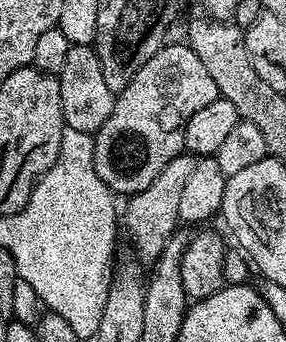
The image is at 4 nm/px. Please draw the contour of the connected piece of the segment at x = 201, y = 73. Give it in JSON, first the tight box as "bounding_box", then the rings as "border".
{"bounding_box":[93,43,219,198],"border":[[[189,43],[163,44],[159,52],[152,54],[152,58],[148,58],[148,62],[144,62],[144,66],[136,70],[136,78],[128,82],[123,92],[115,95],[112,114],[108,114],[108,122],[104,122],[104,126],[100,126],[100,130],[93,133],[96,174],[100,174],[100,178],[110,187],[111,192],[123,192],[123,197],[126,198],[140,190],[148,190],[148,186],[152,186],[152,182],[160,178],[160,170],[164,170],[164,166],[168,166],[172,158],[183,155],[182,131],[186,128],[188,118],[192,118],[196,110],[208,106],[208,102],[216,99],[219,99],[216,82],[212,82],[204,62],[196,58]]]}

